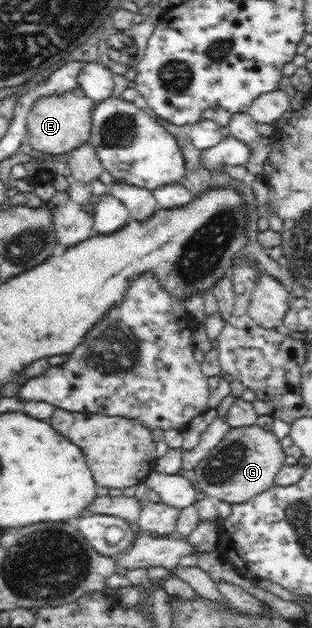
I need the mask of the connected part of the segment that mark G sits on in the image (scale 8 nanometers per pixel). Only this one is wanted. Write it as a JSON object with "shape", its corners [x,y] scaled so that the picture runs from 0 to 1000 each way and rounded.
{"shape":[[[833,678],[740,682],[721,702],[673,718],[663,729],[625,742],[625,763],[644,785],[663,793],[737,803],[779,803],[811,796],[878,774],[885,753],[910,742],[917,725],[875,688]]]}

